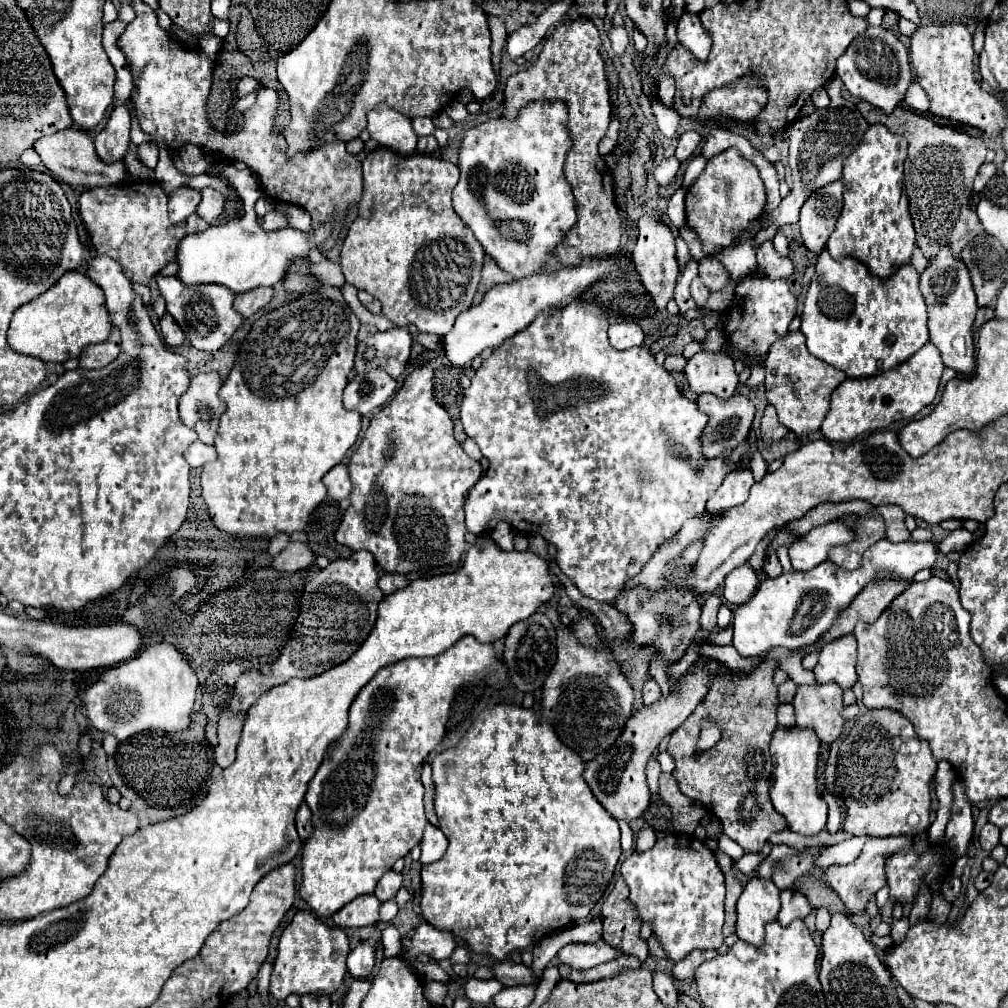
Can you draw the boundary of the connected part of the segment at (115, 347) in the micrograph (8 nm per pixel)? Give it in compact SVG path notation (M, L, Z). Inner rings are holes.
M112 329L108 341L90 345L80 355L80 367L84 369L100 369L106 367L110 361L114 361L120 353L120 331Z

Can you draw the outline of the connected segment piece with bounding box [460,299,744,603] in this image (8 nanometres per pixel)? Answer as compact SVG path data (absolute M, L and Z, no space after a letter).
M576 299L568 303L564 309L554 311L552 315L550 313L538 315L534 323L530 323L526 329L510 337L504 345L496 347L490 359L484 359L484 363L472 377L472 385L464 391L464 399L460 407L460 421L464 425L466 435L478 443L482 455L490 461L488 471L470 489L466 505L464 505L468 531L472 531L474 535L492 533L494 525L498 521L504 521L518 533L540 535L556 547L554 563L562 569L564 575L568 575L576 583L582 595L592 597L596 601L612 603L618 591L622 589L622 585L626 583L626 579L638 575L642 571L642 565L646 565L646 561L666 541L672 541L678 535L684 521L692 517L700 517L704 513L708 497L718 489L724 475L730 471L742 469L744 463L742 461L728 463L728 457L732 451L724 451L720 457L706 459L702 453L702 441L700 441L704 427L708 425L706 413L698 409L696 401L682 395L672 373L668 373L664 365L656 363L656 357L650 347L640 345L634 349L618 351L610 345L606 337L606 329L608 329L608 319L606 319L604 309L598 303L584 303Z

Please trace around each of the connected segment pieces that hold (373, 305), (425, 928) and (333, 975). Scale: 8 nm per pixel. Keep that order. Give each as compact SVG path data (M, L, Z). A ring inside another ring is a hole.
M358 291L358 299L360 299L360 303L362 303L368 311L372 311L372 313L380 313L380 301L374 299L370 293L366 293L366 291Z
M420 919L420 927L414 931L414 937L408 939L406 935L404 941L408 947L408 955L412 959L424 953L436 961L442 961L442 959L450 959L452 951L456 949L456 937L450 931L436 929L424 919Z
M298 911L292 923L284 929L278 945L278 957L274 961L270 977L270 995L274 999L286 999L288 995L330 995L334 993L344 975L348 973L348 937L340 927L328 927L312 911Z

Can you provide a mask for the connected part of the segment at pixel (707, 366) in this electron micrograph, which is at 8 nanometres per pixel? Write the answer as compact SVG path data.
M700 351L696 353L684 369L692 391L714 393L728 399L736 393L738 373L734 371L734 359L728 353Z

